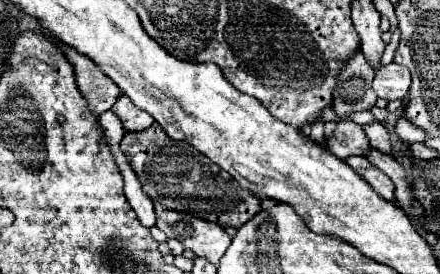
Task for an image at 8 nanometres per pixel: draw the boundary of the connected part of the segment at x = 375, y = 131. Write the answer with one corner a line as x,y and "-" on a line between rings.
373,121
371,125
363,125
363,131
369,139
369,145
383,151
383,153
389,153
391,151
391,145
389,145
389,133
387,129
383,127
383,123
379,121

